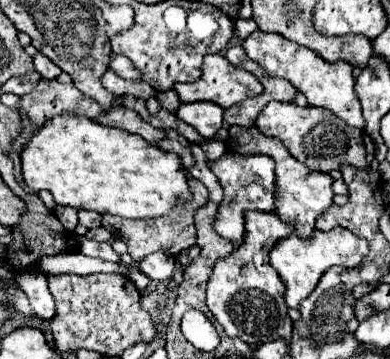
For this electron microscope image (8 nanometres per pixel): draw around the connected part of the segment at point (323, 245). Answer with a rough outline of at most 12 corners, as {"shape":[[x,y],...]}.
{"shape":[[316,230],[276,242],[270,264],[298,308],[334,264],[358,266],[366,240]]}

